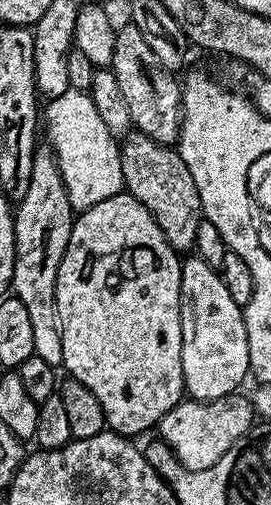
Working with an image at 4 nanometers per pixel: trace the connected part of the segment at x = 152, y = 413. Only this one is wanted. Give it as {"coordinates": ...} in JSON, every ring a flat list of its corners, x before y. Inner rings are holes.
{"coordinates":[[126,190,118,192,113,198,105,198,105,202,97,202,97,206,93,206,89,210,78,213,75,216,75,225,71,228,69,234,69,246,65,246,65,258,61,258,61,266,57,270,57,314,59,315,59,329,61,330,61,354,63,355,62,371,67,371,66,375,70,379,81,382,81,386,89,386,89,390,93,390,93,398,97,398,97,402,101,402,101,410,107,419,106,427,110,431,119,433,120,436,128,438,136,438,142,432,147,432,156,427,161,418,165,418,165,414,169,414,169,410,173,410,173,406,177,406,180,400,184,399,185,389,183,386,183,367,181,366,181,310,179,309,179,295,181,294,181,263,180,253,174,252,169,246,169,242,165,238,165,234,161,234,161,230,157,226,157,222,153,218,153,214,149,214,149,210,145,210,145,206,141,206,141,202,137,202,137,198,133,198]]}

